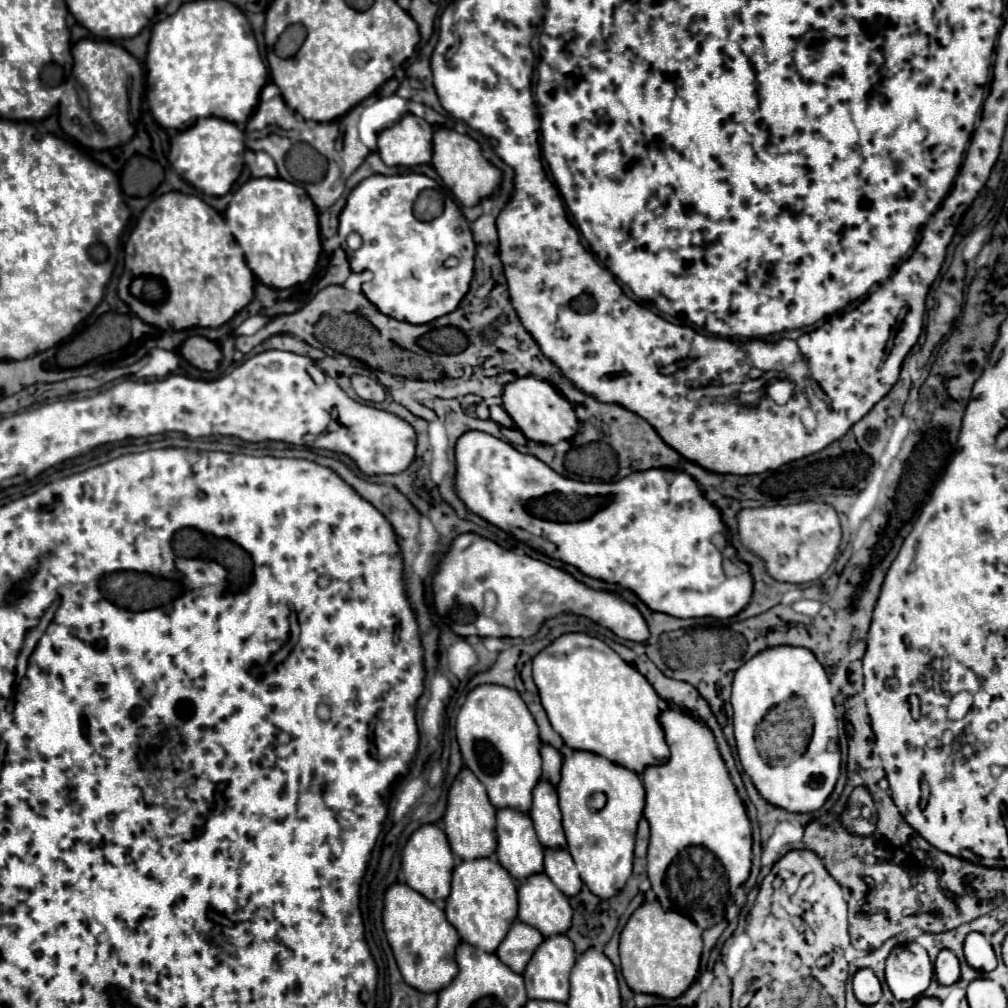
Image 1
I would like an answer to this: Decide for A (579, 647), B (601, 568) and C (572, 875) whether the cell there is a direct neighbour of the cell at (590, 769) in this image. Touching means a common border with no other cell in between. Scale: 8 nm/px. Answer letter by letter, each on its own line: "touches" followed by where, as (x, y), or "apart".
A: touches (608, 760)
B: apart
C: touches (576, 866)

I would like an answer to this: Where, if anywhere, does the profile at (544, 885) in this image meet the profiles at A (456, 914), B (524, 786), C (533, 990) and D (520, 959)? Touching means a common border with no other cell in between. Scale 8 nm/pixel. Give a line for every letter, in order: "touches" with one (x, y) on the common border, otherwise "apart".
A: touches (517, 901)
B: apart
C: touches (554, 935)
D: touches (532, 926)

